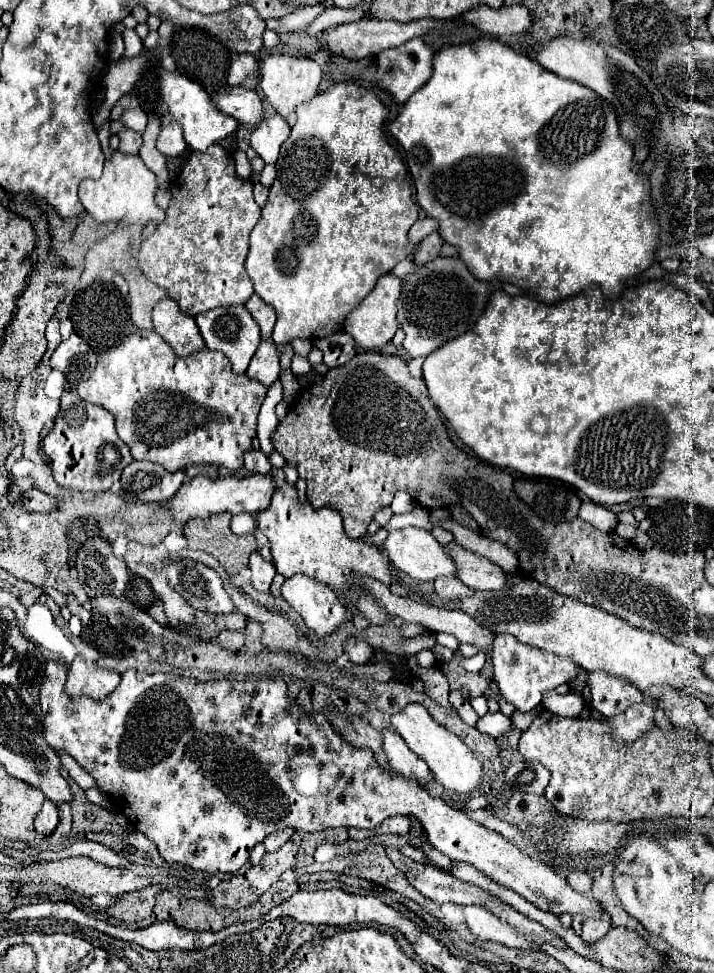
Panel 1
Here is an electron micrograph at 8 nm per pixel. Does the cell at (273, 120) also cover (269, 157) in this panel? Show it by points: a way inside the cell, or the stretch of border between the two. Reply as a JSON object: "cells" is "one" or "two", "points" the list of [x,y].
{"cells":"one","points":[[273,139]]}

